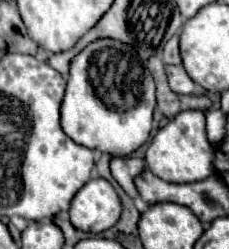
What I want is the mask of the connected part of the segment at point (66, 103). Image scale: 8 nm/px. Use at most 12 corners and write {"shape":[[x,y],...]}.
{"shape":[[126,43],[70,65],[60,121],[126,157],[150,137],[154,79]]}

